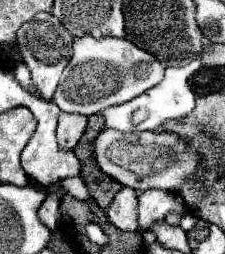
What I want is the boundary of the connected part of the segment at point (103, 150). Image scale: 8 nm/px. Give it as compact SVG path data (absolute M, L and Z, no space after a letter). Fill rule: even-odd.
M104 129L92 143L92 153L96 155L96 165L112 175L120 185L132 187L136 191L164 189L178 191L186 181L192 181L198 165L198 155L188 151L184 143L166 131L142 131L140 135Z

